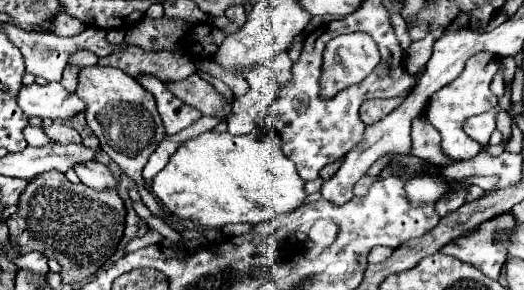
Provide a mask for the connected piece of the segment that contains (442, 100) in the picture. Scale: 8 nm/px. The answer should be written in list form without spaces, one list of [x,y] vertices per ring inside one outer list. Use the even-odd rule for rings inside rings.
[[[489,52],[475,54],[465,64],[465,70],[453,82],[449,82],[441,90],[437,90],[423,108],[423,118],[441,134],[441,148],[453,160],[469,160],[481,152],[481,146],[463,132],[463,122],[469,118],[469,114],[487,112],[498,103],[498,97],[491,92],[489,84],[495,78],[499,66],[501,64],[493,54],[489,54]]]

